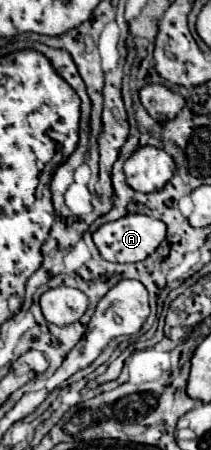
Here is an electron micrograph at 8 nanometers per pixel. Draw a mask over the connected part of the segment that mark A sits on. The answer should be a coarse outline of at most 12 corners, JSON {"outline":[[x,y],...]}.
{"outline":[[128,214],[100,226],[108,262],[140,262],[166,238],[166,224]]}

